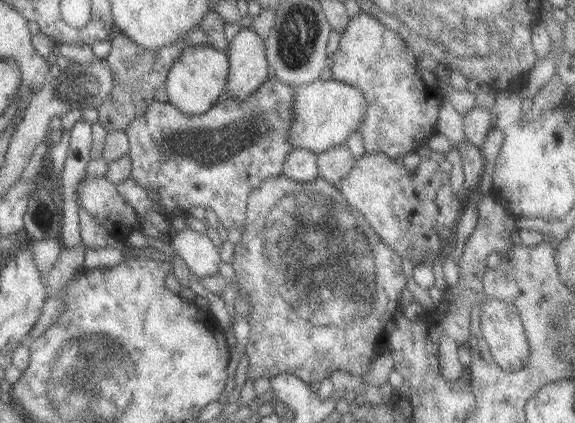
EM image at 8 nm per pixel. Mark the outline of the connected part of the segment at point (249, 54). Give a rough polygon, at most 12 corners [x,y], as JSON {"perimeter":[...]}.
{"perimeter":[[241,27],[227,43],[221,97],[242,102],[267,78],[264,40]]}

